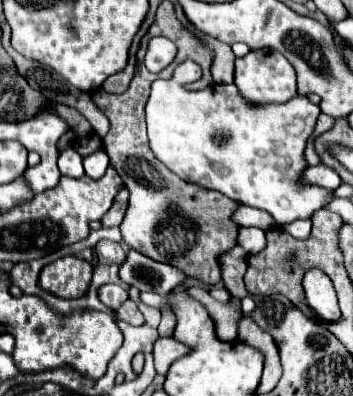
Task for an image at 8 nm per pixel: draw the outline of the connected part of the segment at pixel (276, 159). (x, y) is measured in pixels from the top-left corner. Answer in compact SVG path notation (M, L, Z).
M155 80L145 110L149 146L153 154L185 182L217 190L227 198L265 210L273 216L277 226L285 226L299 218L309 218L315 210L325 208L331 202L331 190L299 184L299 174L307 166L303 160L303 150L321 112L319 106L315 106L307 96L295 96L285 104L249 106L235 92L235 84L211 84L207 90L189 92L183 90L183 84Z

